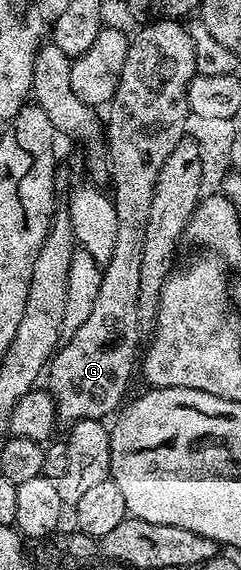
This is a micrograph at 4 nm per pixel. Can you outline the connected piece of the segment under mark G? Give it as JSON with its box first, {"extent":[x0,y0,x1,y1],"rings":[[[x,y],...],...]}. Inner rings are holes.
{"extent":[46,18,198,421],"rings":[[[165,18],[153,20],[141,27],[144,29],[134,36],[128,45],[126,66],[122,66],[118,90],[107,109],[109,112],[108,120],[106,116],[106,170],[110,176],[112,174],[110,195],[118,214],[118,235],[114,242],[114,254],[103,267],[98,298],[94,298],[94,307],[90,310],[89,317],[56,349],[46,369],[46,388],[52,393],[56,403],[56,414],[61,421],[104,420],[108,415],[111,417],[125,403],[129,395],[128,387],[132,384],[132,371],[135,368],[137,371],[138,368],[138,353],[142,348],[142,329],[138,318],[138,286],[142,286],[142,250],[146,246],[146,222],[150,222],[150,202],[154,198],[154,186],[158,170],[162,170],[162,162],[166,162],[166,158],[174,154],[174,146],[178,146],[178,142],[182,142],[182,138],[189,131],[188,87],[192,79],[198,75],[192,33],[180,24],[183,23],[179,19]]]}

